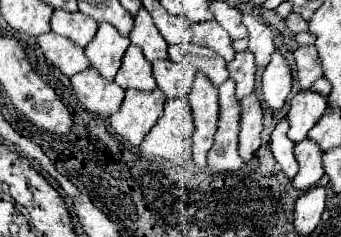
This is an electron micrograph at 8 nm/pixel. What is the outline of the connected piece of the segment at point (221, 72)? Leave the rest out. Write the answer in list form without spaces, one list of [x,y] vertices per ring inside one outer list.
[[[185,43],[185,45],[169,45],[169,55],[175,61],[181,61],[181,53],[187,57],[191,65],[195,65],[199,71],[203,71],[215,85],[221,85],[229,73],[227,73],[227,63],[221,59],[213,49]]]

